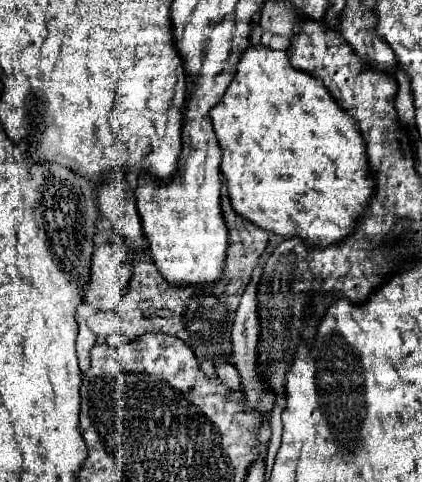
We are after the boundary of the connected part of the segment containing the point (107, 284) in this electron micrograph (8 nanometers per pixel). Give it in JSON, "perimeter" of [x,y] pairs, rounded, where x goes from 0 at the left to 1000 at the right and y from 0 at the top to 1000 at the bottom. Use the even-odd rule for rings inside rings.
{"perimeter":[[[289,502],[232,510],[218,527],[209,589],[194,598],[194,627],[237,647],[265,647],[303,602],[308,573],[303,515]]]}

